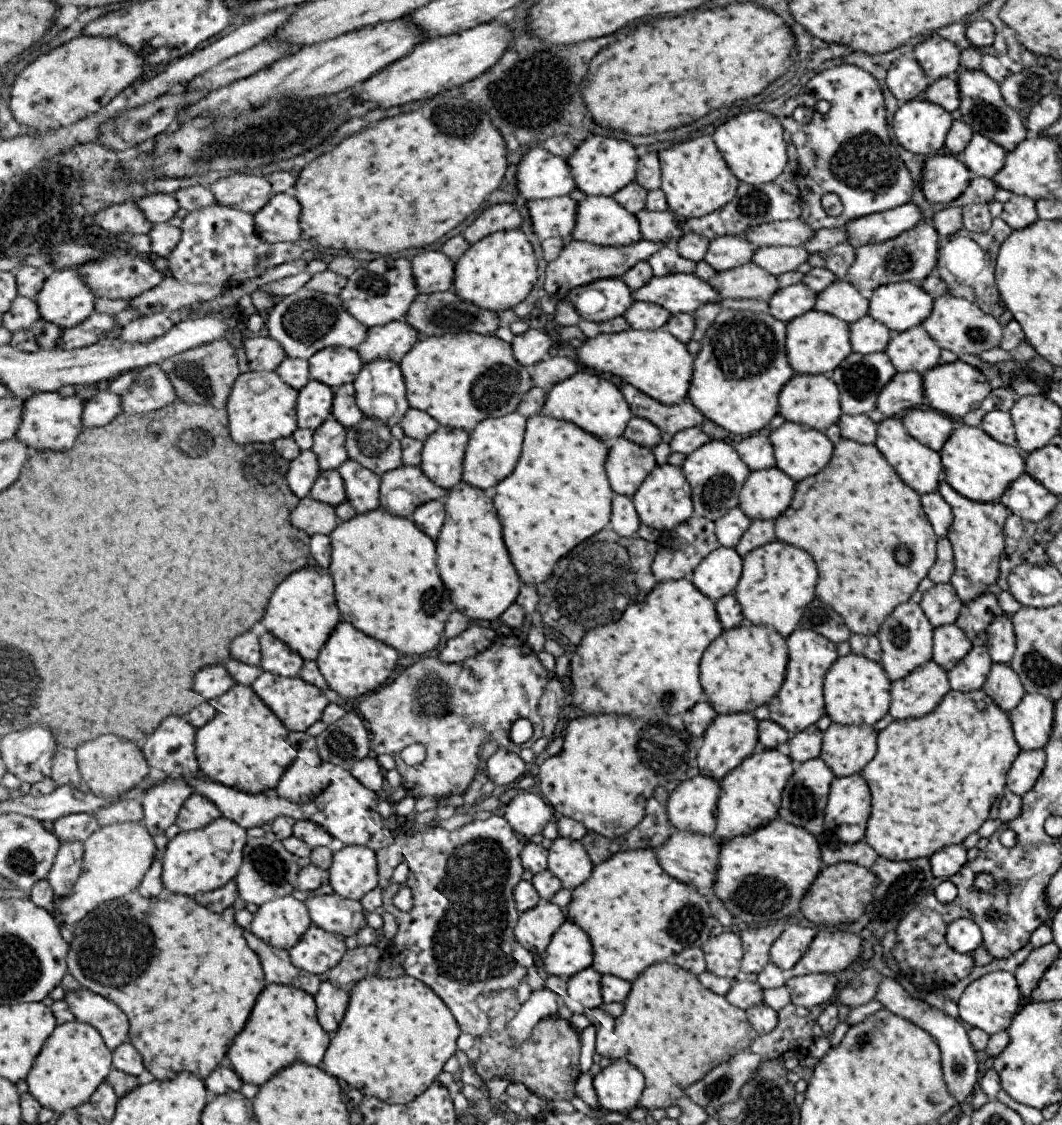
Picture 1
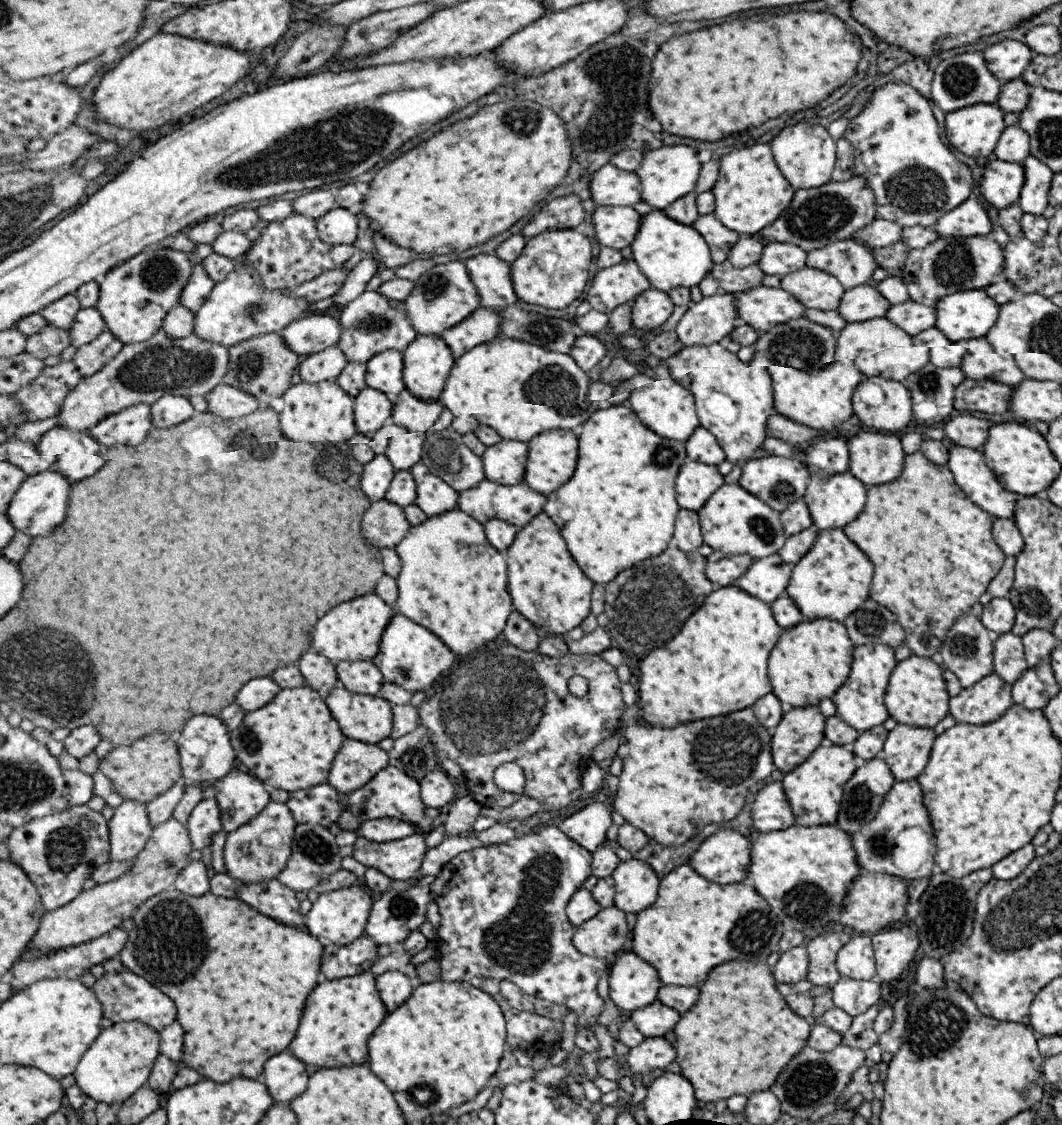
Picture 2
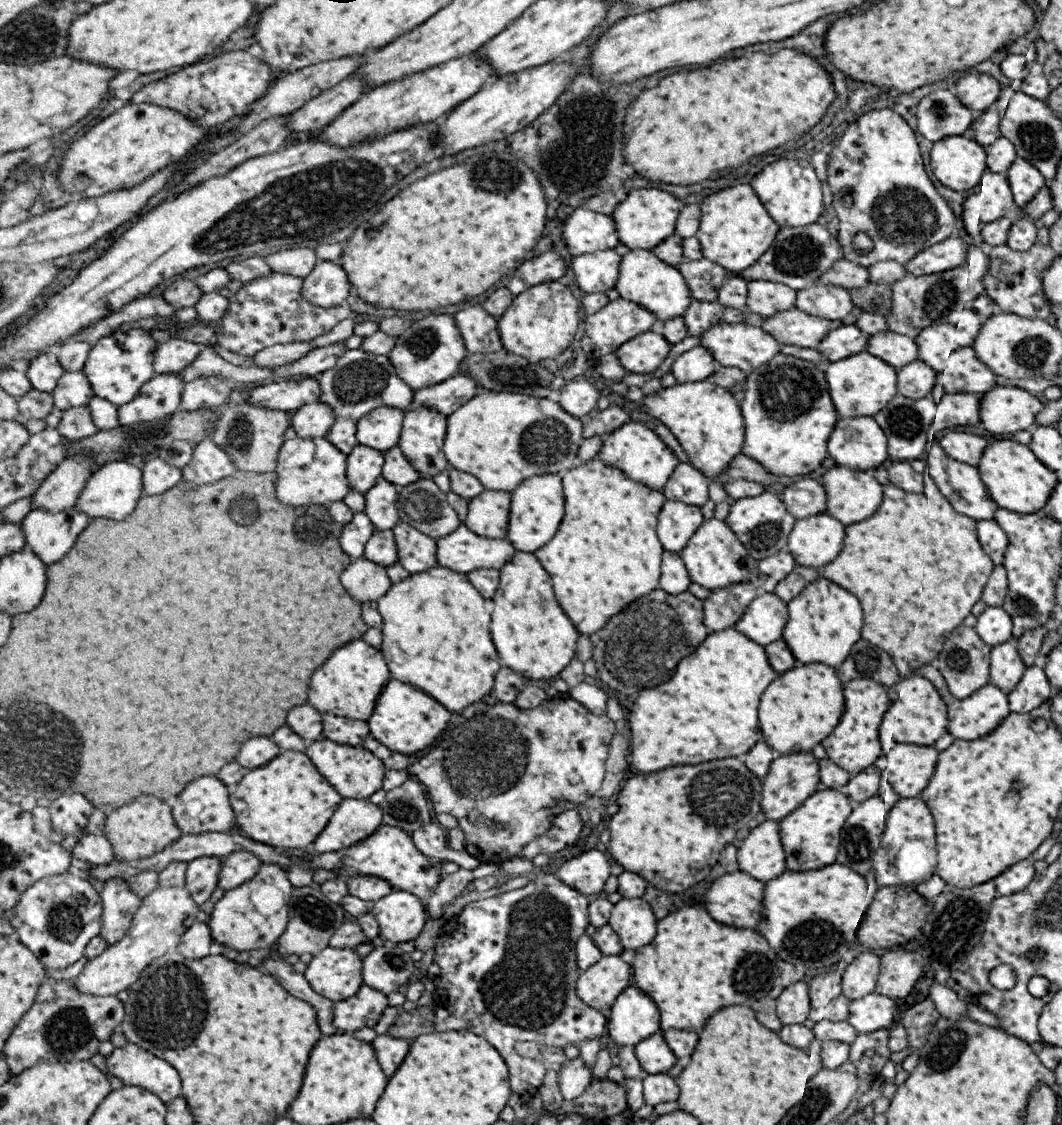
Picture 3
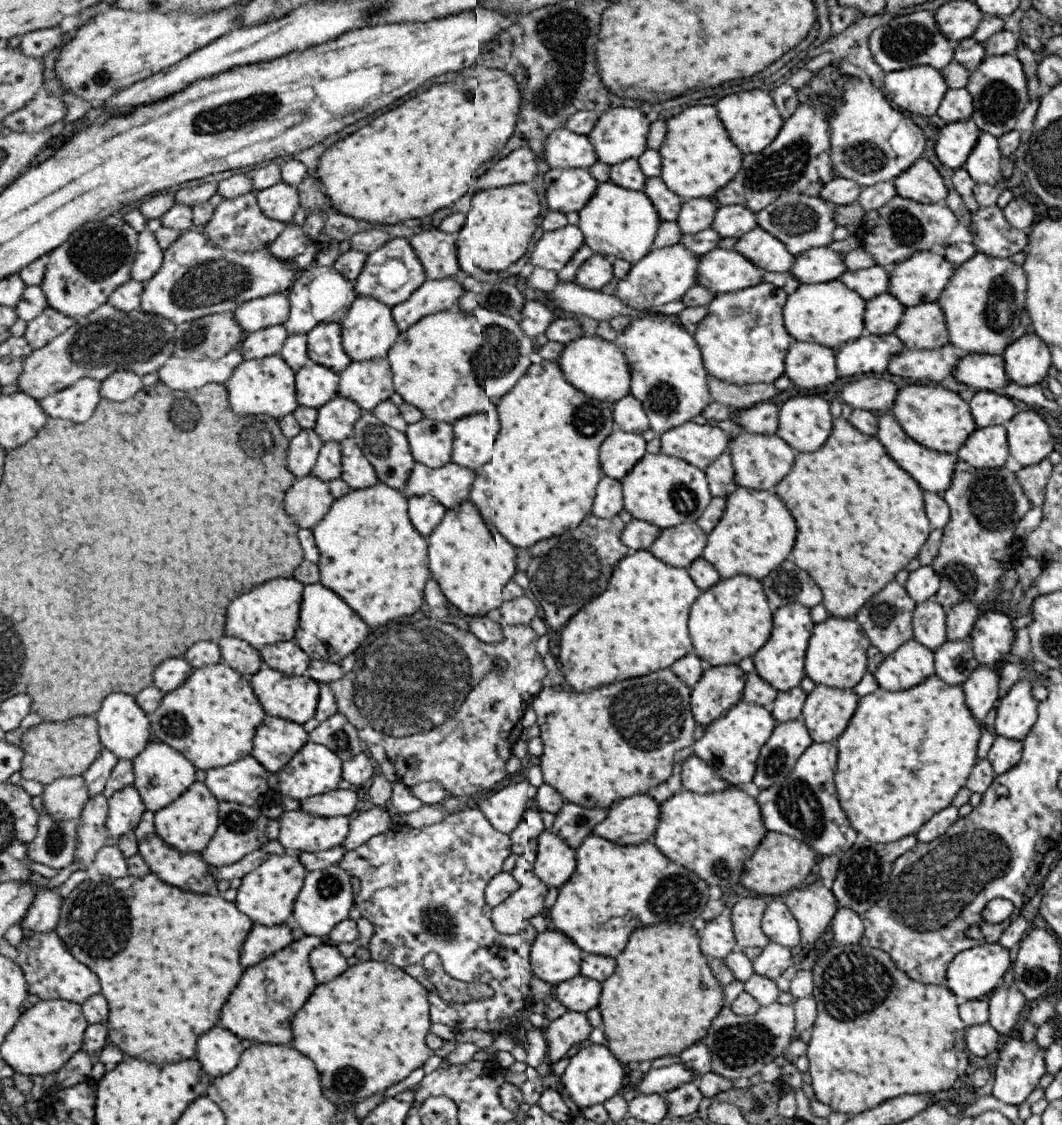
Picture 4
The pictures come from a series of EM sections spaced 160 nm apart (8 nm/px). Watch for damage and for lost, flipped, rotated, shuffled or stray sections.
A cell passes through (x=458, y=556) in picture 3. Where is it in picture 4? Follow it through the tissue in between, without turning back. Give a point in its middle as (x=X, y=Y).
(x=453, y=485)

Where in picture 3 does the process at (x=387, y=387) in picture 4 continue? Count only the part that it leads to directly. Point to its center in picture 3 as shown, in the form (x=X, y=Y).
(x=397, y=469)

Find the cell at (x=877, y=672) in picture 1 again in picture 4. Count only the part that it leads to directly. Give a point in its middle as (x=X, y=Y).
(x=836, y=656)

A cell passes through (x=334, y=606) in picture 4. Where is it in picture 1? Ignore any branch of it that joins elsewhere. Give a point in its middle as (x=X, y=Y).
(x=355, y=664)

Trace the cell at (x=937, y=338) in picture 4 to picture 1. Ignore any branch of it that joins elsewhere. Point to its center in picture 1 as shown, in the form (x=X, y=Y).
(x=912, y=350)

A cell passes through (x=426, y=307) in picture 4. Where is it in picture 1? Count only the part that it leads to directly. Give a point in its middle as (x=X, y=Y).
(x=392, y=342)

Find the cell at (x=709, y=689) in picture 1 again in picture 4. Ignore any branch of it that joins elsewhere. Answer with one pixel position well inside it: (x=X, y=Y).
(x=730, y=622)

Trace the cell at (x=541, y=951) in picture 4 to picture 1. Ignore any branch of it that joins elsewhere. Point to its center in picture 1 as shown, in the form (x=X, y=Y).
(x=571, y=952)

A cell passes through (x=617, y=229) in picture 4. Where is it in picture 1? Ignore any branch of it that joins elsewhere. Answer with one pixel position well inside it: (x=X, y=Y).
(x=602, y=221)

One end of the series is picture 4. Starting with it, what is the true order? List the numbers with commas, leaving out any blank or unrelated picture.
4, 2, 3, 1

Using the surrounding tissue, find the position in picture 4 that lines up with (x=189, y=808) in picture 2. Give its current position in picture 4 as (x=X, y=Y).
(x=116, y=789)

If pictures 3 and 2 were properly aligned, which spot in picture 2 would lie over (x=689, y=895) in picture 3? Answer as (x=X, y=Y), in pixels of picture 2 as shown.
(x=695, y=852)

